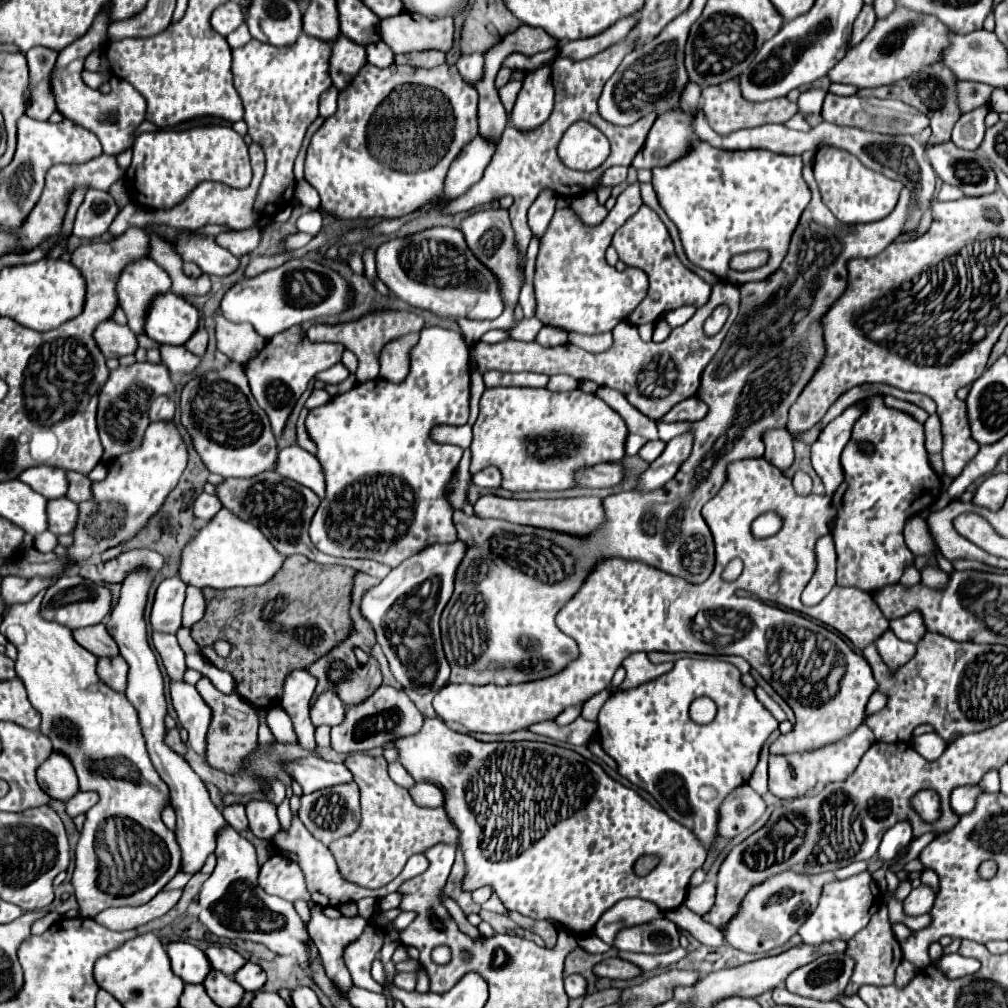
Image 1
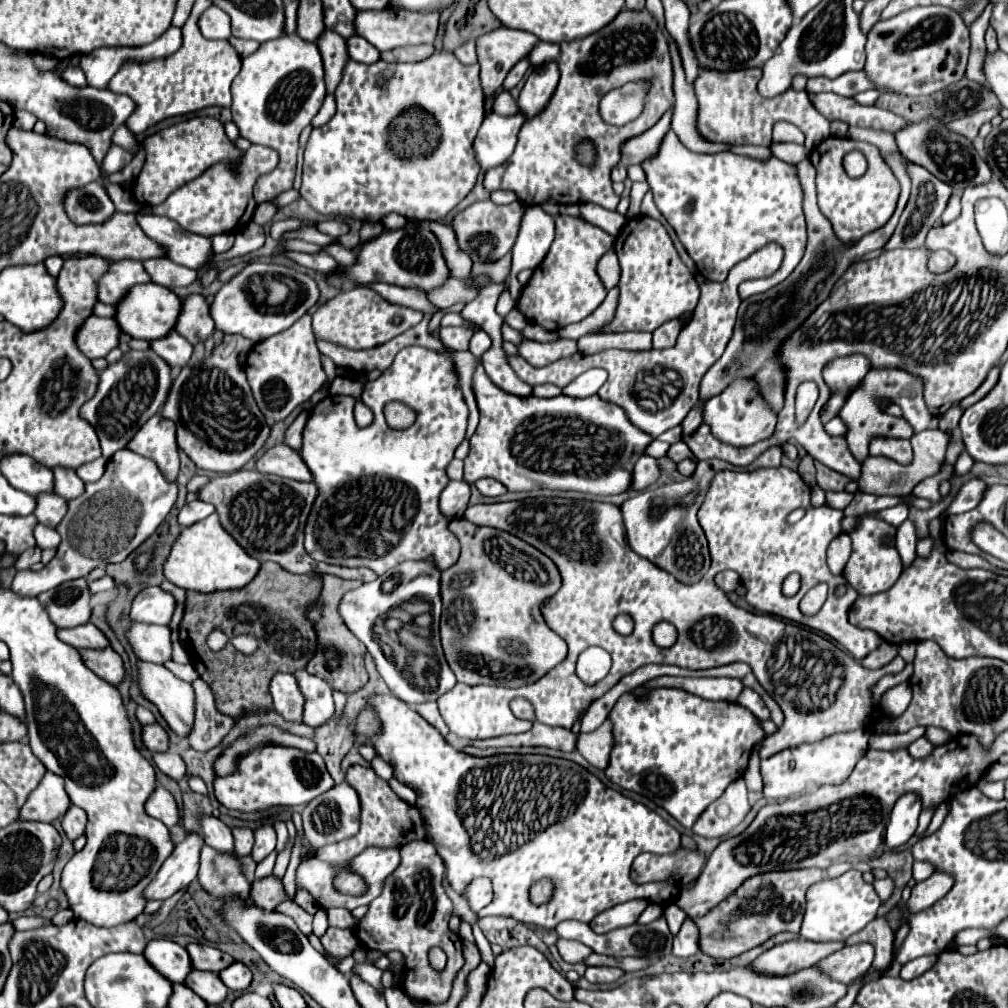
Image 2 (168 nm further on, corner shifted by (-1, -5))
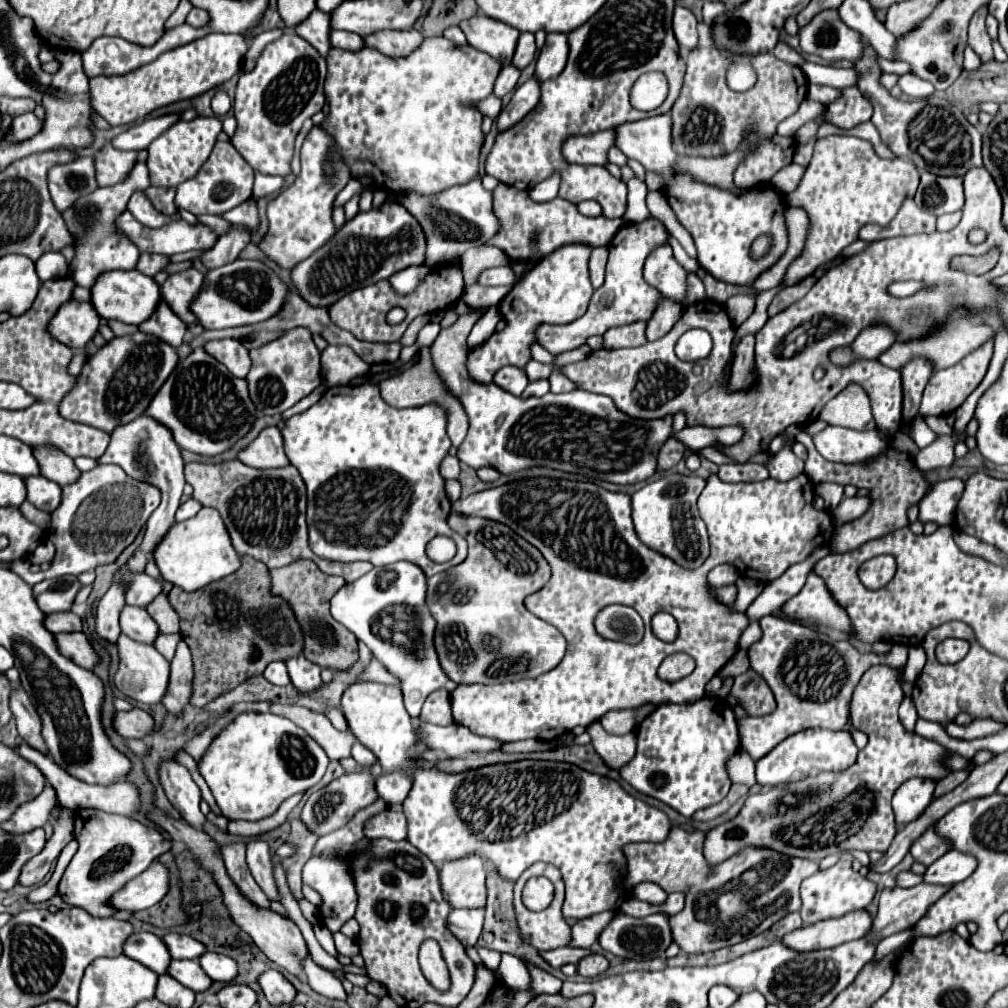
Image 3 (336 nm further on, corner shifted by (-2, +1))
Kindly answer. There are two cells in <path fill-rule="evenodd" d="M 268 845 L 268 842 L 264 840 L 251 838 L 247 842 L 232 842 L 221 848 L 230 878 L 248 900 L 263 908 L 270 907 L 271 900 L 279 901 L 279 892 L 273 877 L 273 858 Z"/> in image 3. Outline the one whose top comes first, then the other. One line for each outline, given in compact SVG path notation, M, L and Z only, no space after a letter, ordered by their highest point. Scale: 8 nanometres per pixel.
M257 838L247 841L246 862L254 881L262 888L269 901L279 901L277 884L273 877L273 858L268 842Z
M232 842L231 844L226 844L221 849L226 870L228 870L230 878L240 888L242 894L248 900L254 902L256 906L270 907L268 897L263 893L258 883L254 881L254 877L252 877L252 873L250 873L248 868L248 863L246 862L247 842Z

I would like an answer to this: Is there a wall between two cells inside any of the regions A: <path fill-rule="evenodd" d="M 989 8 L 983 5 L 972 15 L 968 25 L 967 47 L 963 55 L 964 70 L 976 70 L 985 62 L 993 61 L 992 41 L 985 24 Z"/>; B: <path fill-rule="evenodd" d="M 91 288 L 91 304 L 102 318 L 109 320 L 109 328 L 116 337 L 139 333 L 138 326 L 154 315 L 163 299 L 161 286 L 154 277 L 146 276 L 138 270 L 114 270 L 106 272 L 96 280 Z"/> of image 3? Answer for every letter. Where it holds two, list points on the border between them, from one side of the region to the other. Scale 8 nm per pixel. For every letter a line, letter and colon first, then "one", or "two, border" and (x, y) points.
A: two, border (967, 45), (976, 54), (984, 63)
B: two, border (109, 321), (113, 319), (137, 326)

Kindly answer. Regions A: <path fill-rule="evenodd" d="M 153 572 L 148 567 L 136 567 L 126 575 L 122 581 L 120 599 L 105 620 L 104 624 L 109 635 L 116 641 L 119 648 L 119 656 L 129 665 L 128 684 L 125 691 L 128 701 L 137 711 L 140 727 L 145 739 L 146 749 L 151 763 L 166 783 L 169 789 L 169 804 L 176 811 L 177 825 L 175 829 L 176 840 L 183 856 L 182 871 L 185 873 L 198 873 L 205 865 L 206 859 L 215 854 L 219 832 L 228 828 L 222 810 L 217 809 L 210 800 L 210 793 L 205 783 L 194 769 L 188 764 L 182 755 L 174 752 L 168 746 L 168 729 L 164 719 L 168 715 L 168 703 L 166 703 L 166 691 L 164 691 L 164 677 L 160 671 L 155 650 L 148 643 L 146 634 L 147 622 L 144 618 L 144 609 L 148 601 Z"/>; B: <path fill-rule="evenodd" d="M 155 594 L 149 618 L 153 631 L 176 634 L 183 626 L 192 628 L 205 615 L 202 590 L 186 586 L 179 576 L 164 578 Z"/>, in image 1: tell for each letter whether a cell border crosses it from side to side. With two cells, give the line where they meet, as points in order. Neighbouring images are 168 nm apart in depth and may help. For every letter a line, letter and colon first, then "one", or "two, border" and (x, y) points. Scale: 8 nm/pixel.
A: one
B: two, border (187, 586), (181, 612), (181, 623), (183, 625)

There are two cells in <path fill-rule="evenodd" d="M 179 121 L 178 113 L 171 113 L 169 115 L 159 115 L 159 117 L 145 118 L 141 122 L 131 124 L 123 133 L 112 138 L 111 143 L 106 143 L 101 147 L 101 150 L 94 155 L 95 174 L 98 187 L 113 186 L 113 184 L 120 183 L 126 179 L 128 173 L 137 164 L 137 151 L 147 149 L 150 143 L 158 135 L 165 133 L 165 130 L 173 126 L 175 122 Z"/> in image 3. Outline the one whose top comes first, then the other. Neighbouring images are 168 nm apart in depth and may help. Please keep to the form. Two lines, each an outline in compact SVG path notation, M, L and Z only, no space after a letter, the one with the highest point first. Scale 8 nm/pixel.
M173 112L165 116L159 115L157 118L145 118L141 122L131 124L123 133L113 137L111 146L124 152L142 151L147 149L158 135L165 133L165 130L178 121L179 114Z
M106 143L93 158L98 187L108 187L126 179L137 164L137 151L116 150L111 143Z

